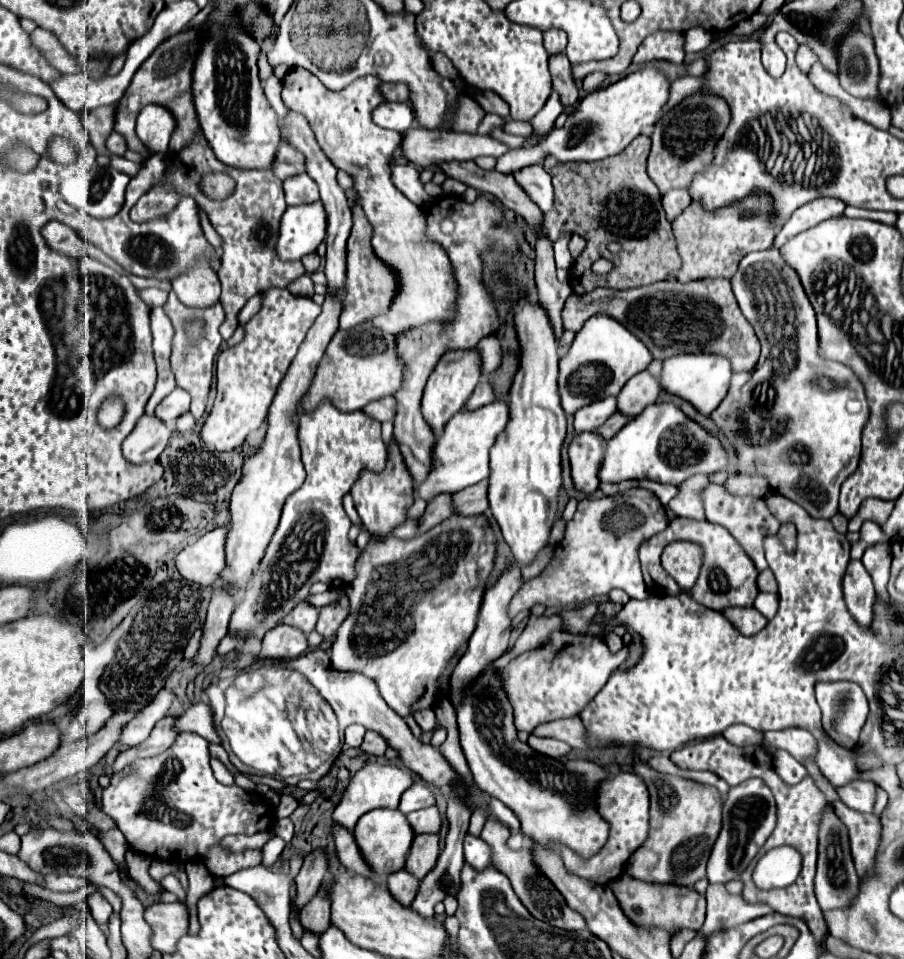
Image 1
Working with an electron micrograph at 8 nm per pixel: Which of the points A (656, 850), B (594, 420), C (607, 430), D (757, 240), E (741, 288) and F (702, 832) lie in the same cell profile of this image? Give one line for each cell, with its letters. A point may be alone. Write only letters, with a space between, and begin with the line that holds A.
A F
B
C
D
E

